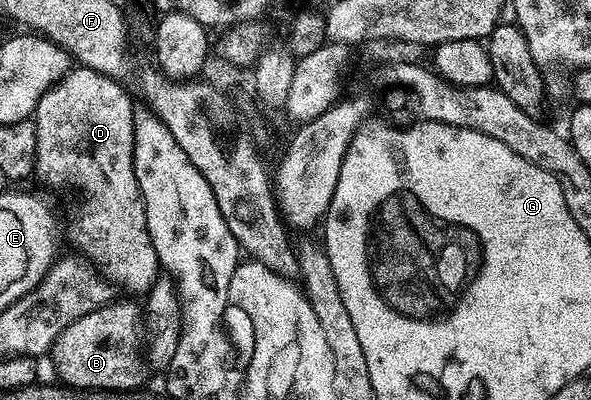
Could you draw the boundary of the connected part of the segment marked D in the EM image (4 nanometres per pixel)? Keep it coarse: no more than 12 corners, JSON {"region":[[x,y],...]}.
{"region":[[75,67],[41,98],[35,173],[72,250],[145,295],[161,266],[133,171],[135,105]]}

